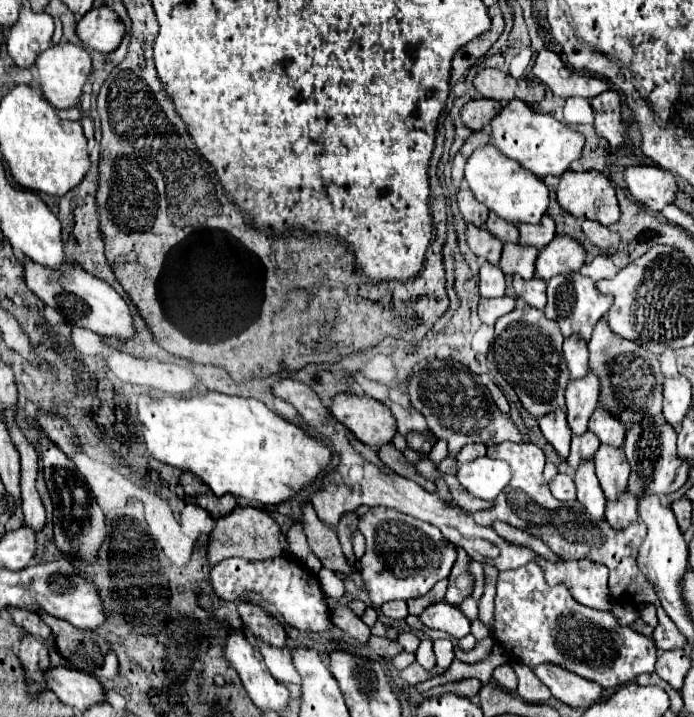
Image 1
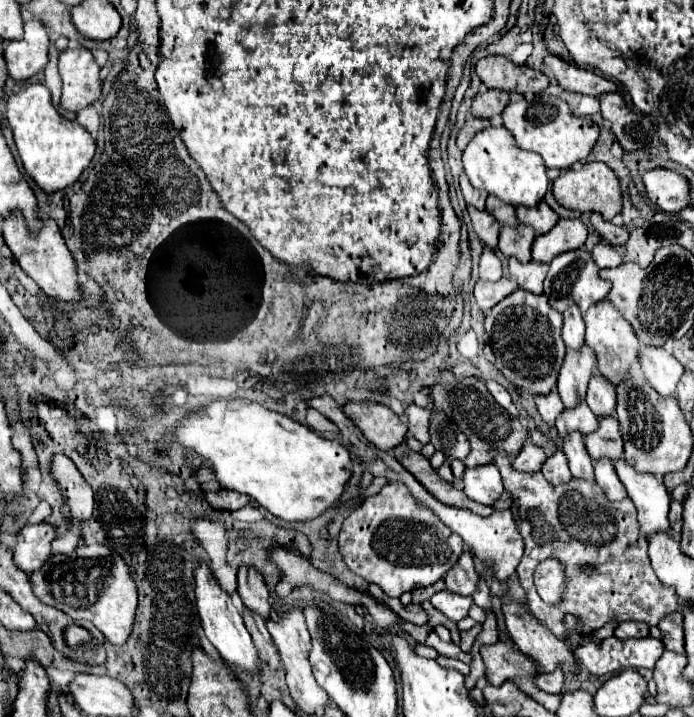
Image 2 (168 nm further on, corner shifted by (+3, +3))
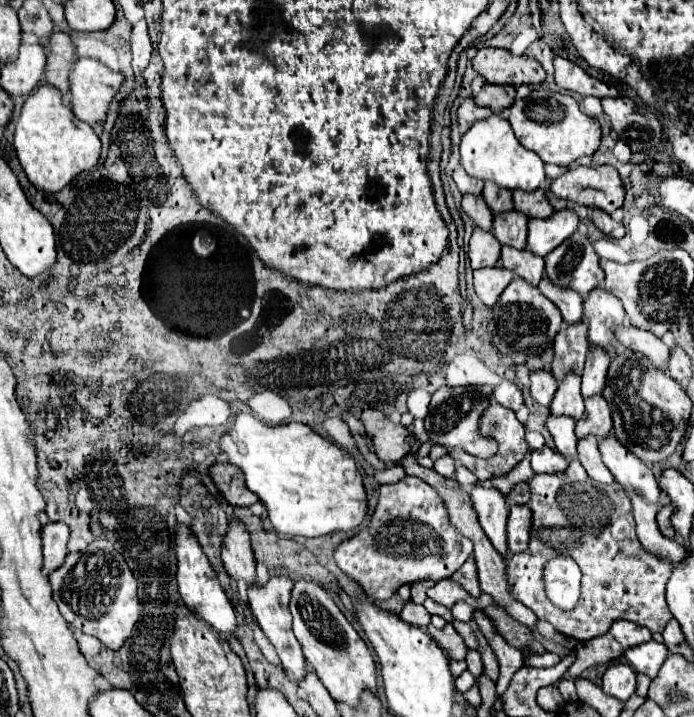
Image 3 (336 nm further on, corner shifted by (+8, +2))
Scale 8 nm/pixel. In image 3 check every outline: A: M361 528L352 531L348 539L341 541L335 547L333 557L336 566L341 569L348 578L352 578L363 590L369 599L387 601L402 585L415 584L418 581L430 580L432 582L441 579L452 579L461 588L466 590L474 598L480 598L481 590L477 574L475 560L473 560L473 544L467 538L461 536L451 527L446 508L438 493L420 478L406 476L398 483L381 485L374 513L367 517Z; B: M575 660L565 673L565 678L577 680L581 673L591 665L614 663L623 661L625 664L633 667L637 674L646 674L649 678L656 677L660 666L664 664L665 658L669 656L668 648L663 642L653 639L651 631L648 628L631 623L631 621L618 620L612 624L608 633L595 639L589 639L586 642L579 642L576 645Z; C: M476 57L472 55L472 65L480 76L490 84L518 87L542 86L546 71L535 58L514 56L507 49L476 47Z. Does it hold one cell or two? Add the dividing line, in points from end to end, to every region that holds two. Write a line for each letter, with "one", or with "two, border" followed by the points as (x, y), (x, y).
A: two, border (471, 554), (460, 566), (448, 577)
B: two, border (652, 638), (626, 648), (620, 654), (620, 660)
C: one

